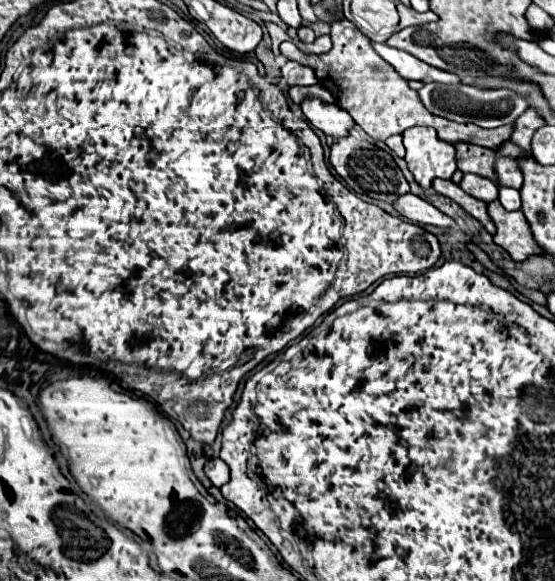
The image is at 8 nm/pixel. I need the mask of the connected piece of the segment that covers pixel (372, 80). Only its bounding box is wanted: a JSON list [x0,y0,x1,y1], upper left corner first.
[282,17,512,149]

